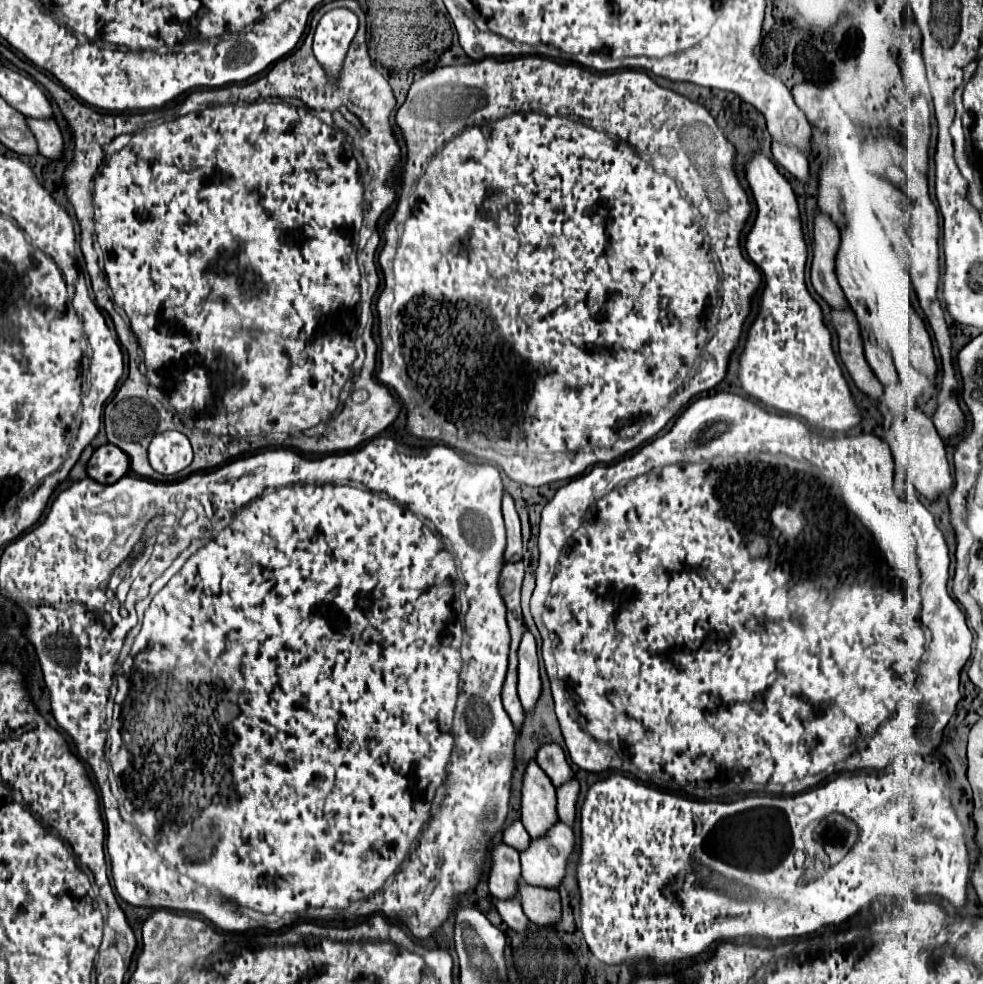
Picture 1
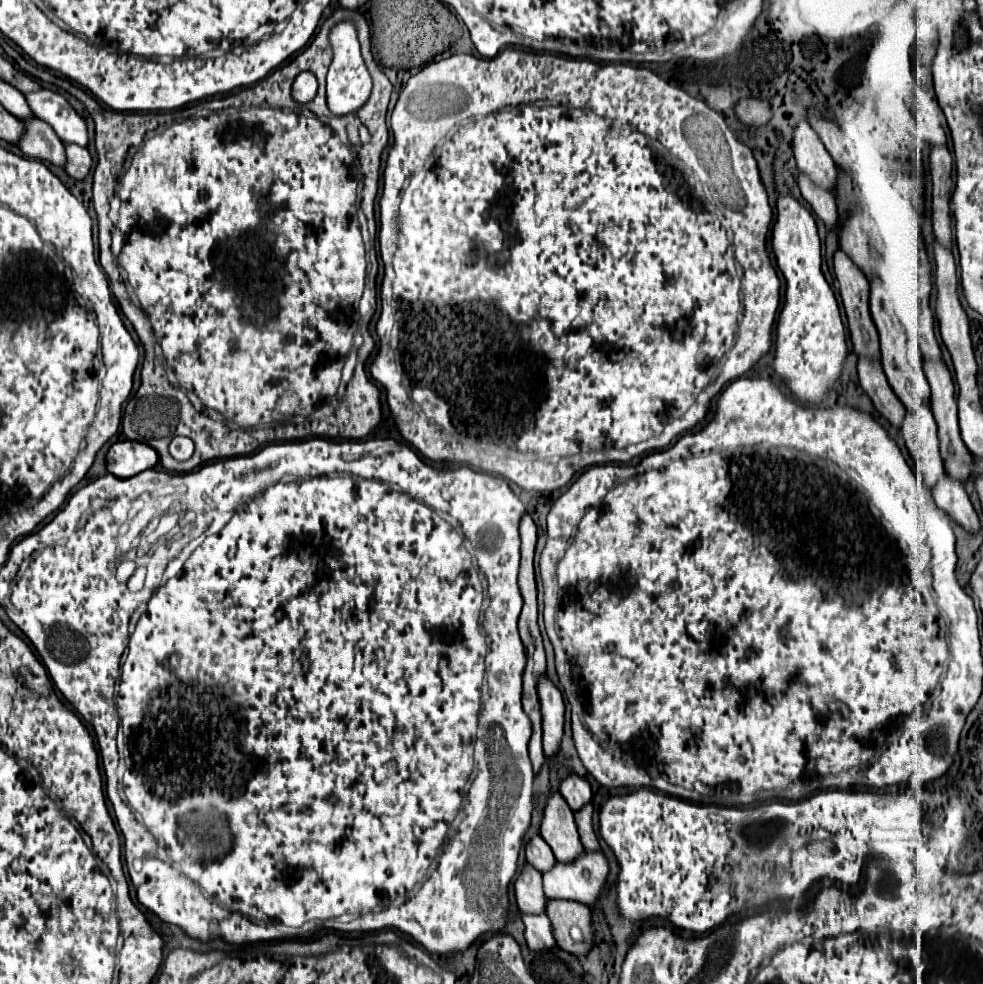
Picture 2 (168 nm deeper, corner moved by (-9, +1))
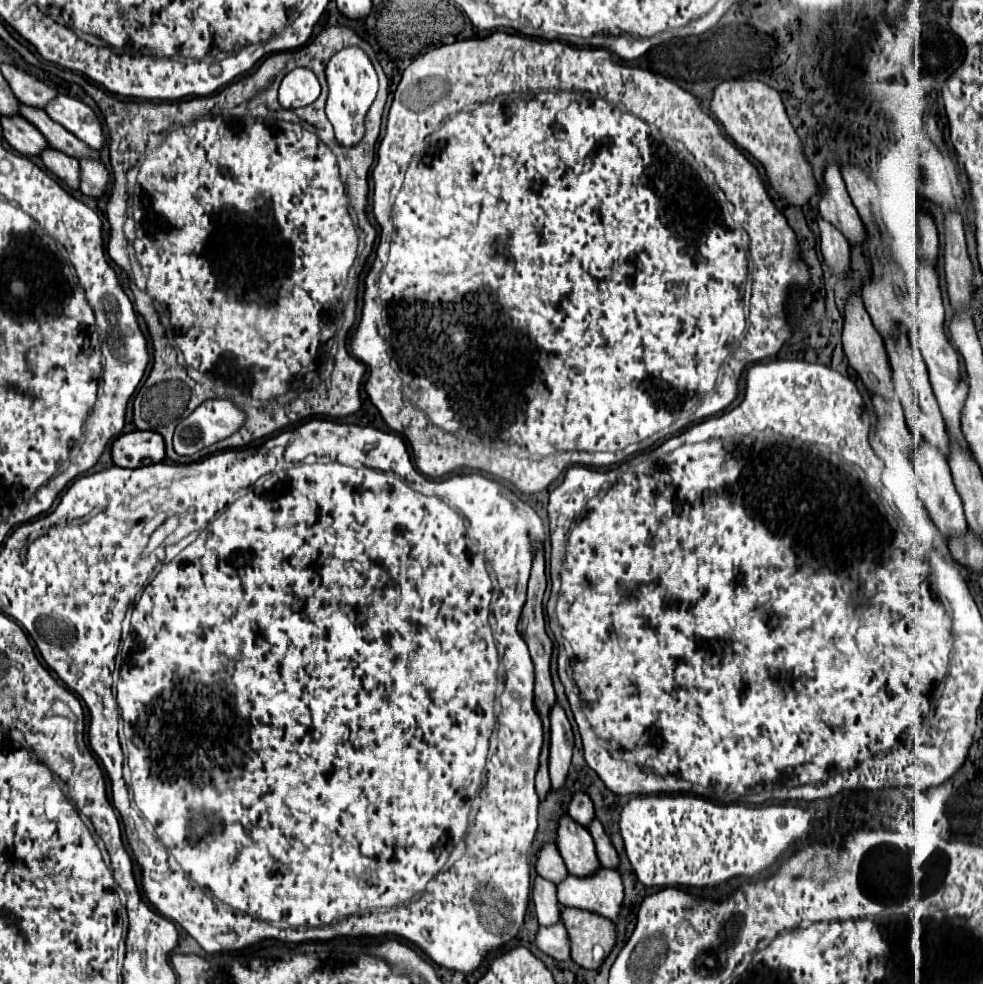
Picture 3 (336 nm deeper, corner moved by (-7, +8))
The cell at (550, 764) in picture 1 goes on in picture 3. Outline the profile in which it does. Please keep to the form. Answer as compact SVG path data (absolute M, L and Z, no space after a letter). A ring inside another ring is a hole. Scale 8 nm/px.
M582 792L574 794L574 798L572 798L572 802L570 802L570 808L568 808L568 814L570 814L570 818L572 818L574 822L578 822L580 826L588 828L588 826L590 826L590 820L594 820L592 800L590 800L586 794L582 794Z

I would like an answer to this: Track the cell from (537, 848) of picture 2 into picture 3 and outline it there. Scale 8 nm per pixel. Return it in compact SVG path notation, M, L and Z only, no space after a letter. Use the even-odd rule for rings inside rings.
M546 844L540 854L538 854L538 862L536 862L536 870L542 878L558 884L562 882L562 878L566 878L568 870L566 864L558 852L558 848L554 844Z

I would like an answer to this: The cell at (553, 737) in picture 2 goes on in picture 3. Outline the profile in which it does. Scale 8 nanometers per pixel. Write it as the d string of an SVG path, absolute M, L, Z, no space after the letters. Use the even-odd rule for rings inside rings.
M556 704L550 712L550 778L554 792L560 790L566 782L568 770L572 766L572 748L574 748L572 726L562 706Z

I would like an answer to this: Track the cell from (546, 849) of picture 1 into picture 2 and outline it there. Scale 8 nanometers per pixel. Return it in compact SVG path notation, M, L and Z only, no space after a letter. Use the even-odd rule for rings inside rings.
M584 851L570 863L556 863L548 873L542 873L542 885L548 899L572 899L584 905L592 905L606 881L608 875L608 863L602 853Z

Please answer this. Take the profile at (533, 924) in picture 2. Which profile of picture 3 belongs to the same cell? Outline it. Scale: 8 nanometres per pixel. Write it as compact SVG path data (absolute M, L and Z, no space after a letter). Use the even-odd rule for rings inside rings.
M564 924L540 928L536 936L536 944L542 952L546 952L556 960L570 960L570 940Z

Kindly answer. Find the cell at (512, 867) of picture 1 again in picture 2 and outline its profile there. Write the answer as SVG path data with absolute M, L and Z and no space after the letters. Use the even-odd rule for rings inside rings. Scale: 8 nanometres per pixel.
M524 863L520 875L514 881L516 905L522 913L542 913L546 907L546 895L542 891L542 875L532 865Z

